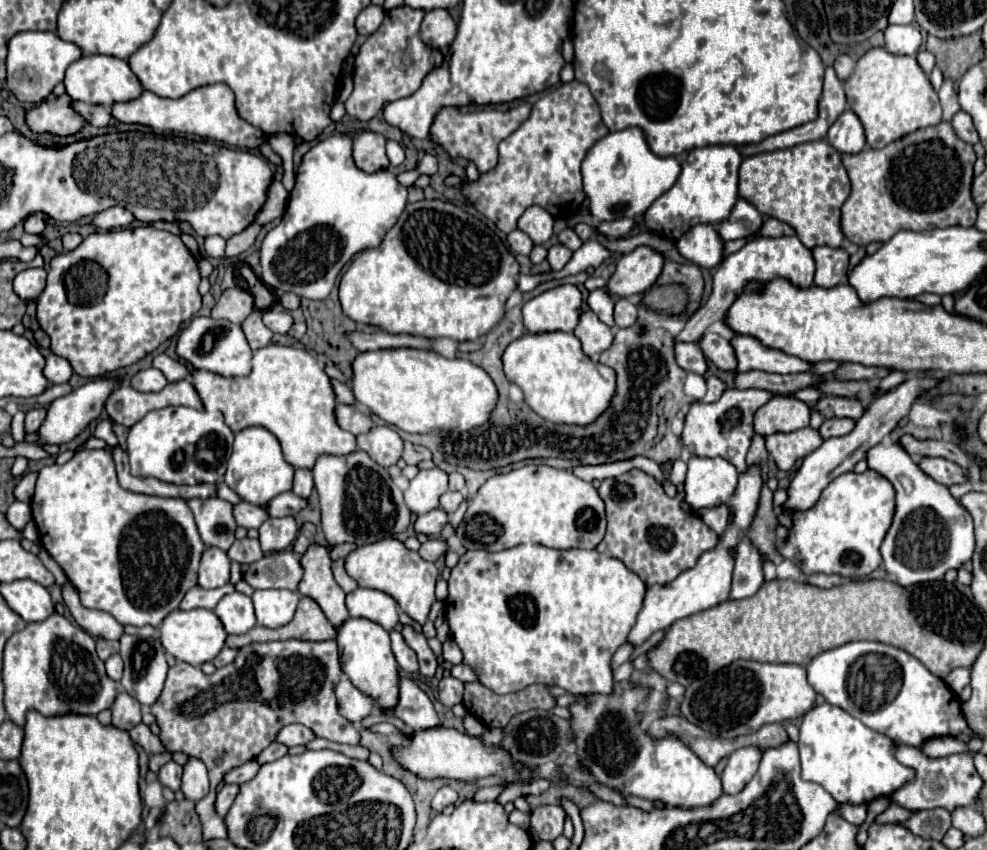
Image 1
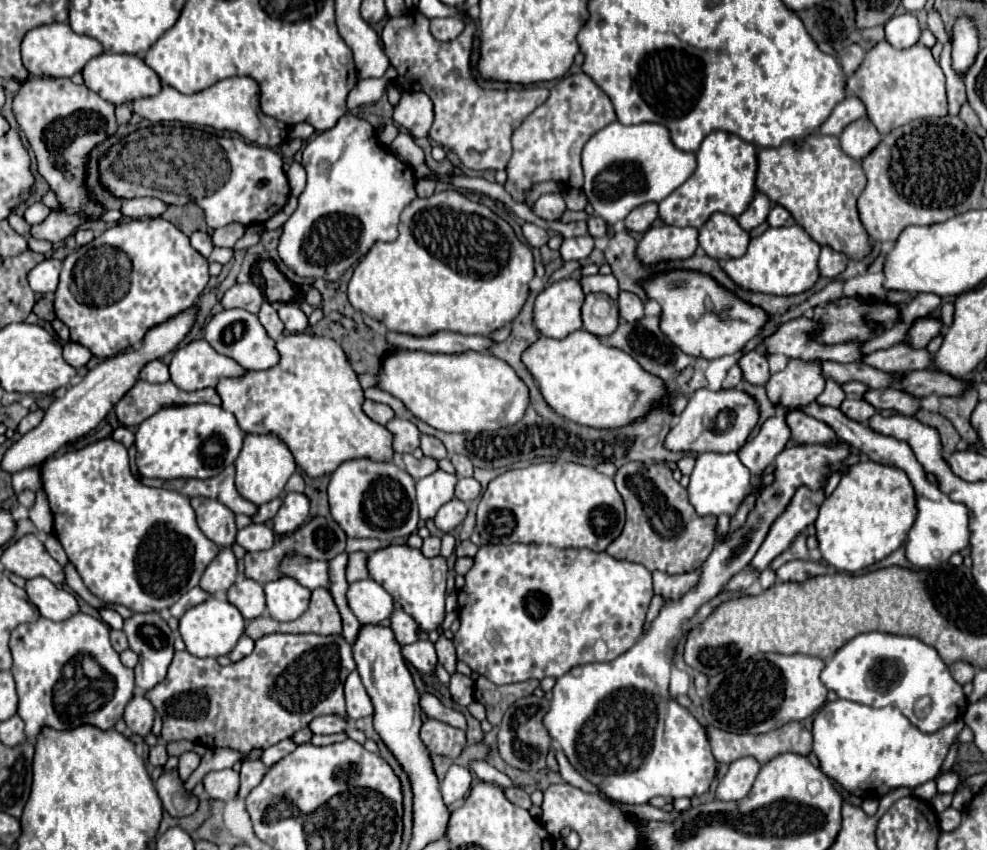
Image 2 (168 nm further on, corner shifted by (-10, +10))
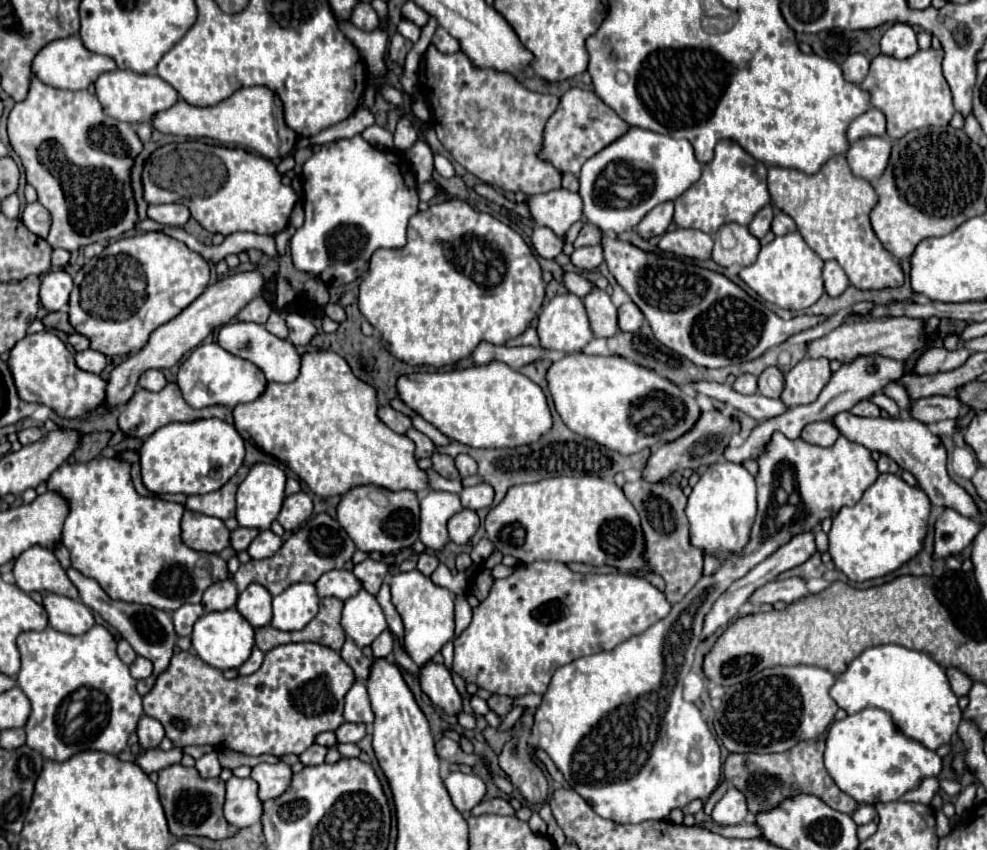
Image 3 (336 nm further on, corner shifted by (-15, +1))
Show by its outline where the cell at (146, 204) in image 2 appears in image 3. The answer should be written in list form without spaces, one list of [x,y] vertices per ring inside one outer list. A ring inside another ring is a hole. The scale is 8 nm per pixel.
[[[159,204],[159,206],[149,206],[147,210],[149,218],[167,224],[167,226],[183,226],[189,218],[191,212],[185,204]]]

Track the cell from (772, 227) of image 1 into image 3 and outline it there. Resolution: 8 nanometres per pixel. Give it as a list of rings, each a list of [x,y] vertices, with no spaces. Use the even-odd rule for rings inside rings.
[[[779,212],[779,214],[773,218],[773,226],[771,226],[771,230],[775,232],[775,236],[783,236],[783,234],[795,232],[797,226],[795,226],[795,222],[793,222],[785,212]]]

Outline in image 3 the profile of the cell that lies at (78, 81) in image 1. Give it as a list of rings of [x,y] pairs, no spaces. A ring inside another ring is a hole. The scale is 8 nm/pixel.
[[[115,70],[115,72],[101,74],[99,80],[95,82],[95,88],[97,88],[97,98],[99,98],[105,114],[115,120],[129,122],[129,124],[151,122],[157,112],[169,110],[179,100],[177,90],[171,84],[167,84],[165,80],[161,80],[159,76],[135,74],[131,70]]]

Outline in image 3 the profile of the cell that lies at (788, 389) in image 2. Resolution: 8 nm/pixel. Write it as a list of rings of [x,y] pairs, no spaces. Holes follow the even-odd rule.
[[[805,356],[785,376],[785,390],[781,394],[783,404],[785,406],[811,404],[825,388],[829,378],[831,378],[831,370],[827,358]]]

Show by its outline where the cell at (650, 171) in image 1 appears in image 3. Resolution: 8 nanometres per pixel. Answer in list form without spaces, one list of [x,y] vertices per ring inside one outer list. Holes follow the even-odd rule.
[[[631,128],[623,138],[615,140],[583,164],[579,174],[579,194],[585,204],[583,214],[603,232],[613,230],[615,234],[621,234],[635,228],[657,204],[679,198],[691,182],[699,180],[699,174],[701,164],[687,140],[675,140],[645,128]]]

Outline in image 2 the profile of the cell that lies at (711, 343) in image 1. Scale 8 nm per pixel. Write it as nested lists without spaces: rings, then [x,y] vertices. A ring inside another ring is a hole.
[[[756,349],[742,351],[742,355],[738,359],[738,367],[742,369],[744,379],[750,381],[752,385],[764,385],[768,381],[768,377],[770,377],[766,355],[762,355]]]

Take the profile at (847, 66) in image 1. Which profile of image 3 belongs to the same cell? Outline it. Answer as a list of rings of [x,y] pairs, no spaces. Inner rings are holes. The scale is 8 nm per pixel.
[[[851,54],[843,64],[843,76],[851,84],[861,84],[869,72],[869,60],[863,54]]]

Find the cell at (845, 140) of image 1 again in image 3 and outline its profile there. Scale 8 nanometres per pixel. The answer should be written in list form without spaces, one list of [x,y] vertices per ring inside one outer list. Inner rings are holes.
[[[861,138],[859,142],[853,142],[847,156],[849,168],[857,178],[863,180],[877,180],[887,164],[891,154],[891,142],[889,138]]]

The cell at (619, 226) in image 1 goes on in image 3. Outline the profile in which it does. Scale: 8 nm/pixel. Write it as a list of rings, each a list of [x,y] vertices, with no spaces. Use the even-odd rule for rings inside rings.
[[[663,202],[659,206],[655,206],[639,224],[637,224],[637,232],[649,240],[655,236],[661,236],[667,232],[669,224],[673,222],[673,202]]]

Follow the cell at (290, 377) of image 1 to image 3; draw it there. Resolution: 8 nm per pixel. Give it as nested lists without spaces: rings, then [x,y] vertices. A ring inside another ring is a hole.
[[[321,350],[321,352],[307,352],[303,354],[303,360],[301,360],[301,374],[295,382],[291,384],[279,384],[279,382],[269,382],[267,390],[255,400],[255,402],[247,402],[247,404],[239,404],[235,406],[233,410],[233,416],[235,416],[235,428],[237,432],[241,434],[243,440],[253,440],[263,452],[275,456],[277,460],[281,460],[283,464],[287,464],[309,488],[311,492],[315,492],[317,496],[323,496],[323,498],[329,498],[329,496],[343,496],[347,494],[349,490],[357,488],[357,486],[367,486],[367,484],[373,484],[373,486],[379,486],[379,488],[387,488],[387,490],[411,490],[411,492],[421,492],[425,488],[429,488],[429,478],[427,478],[427,472],[421,470],[417,466],[417,458],[415,458],[415,444],[405,436],[405,434],[397,434],[393,432],[391,428],[387,428],[379,416],[377,416],[377,410],[379,410],[379,404],[377,404],[377,392],[373,386],[361,382],[359,378],[353,376],[351,368],[347,366],[347,362],[335,354],[335,352],[329,352],[329,350]]]

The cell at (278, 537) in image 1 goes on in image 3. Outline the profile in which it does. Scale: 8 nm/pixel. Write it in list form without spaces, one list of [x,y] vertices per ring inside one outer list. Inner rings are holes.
[[[297,492],[285,498],[283,508],[279,512],[277,522],[285,528],[285,530],[295,530],[297,526],[301,526],[313,512],[313,502],[305,492]]]

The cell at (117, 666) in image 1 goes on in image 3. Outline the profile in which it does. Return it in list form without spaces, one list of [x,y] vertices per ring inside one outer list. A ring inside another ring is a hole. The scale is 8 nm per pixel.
[[[137,658],[133,664],[131,664],[131,676],[141,680],[141,678],[149,678],[153,674],[153,662],[147,660],[147,658]]]

